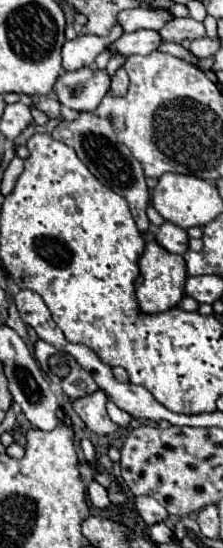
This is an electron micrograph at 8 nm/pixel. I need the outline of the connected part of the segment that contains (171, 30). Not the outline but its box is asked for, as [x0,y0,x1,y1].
[159,17,205,43]

